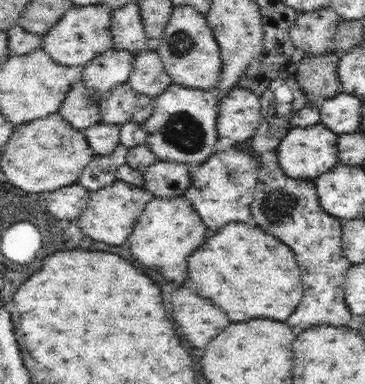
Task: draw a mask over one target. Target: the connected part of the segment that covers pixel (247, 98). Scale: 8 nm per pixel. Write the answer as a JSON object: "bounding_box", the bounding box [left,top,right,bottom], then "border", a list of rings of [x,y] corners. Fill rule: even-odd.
{"bounding_box":[218,84,264,144],"border":[[[240,84],[231,90],[224,99],[219,99],[218,106],[218,134],[221,137],[230,138],[235,144],[252,138],[264,120],[260,95],[255,94],[253,90],[243,88]]]}

